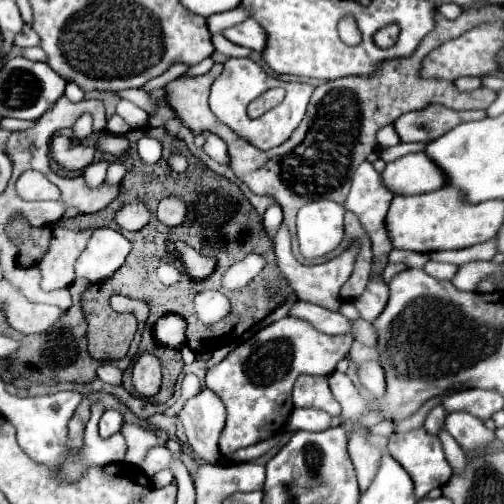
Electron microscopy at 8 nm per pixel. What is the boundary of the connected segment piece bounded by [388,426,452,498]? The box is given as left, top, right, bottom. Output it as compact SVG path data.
M422 426L408 430L408 432L394 432L388 436L388 452L392 454L392 458L396 462L402 464L402 468L410 474L410 478L414 480L414 490L418 498L424 498L432 488L440 488L444 486L450 476L452 476L452 468L444 456L442 444L438 440L438 436L428 434Z

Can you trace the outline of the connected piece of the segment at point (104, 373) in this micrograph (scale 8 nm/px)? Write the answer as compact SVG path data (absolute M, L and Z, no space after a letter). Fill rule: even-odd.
M102 364L98 368L98 378L108 384L122 384L122 372L120 372L120 368L116 368L112 364Z

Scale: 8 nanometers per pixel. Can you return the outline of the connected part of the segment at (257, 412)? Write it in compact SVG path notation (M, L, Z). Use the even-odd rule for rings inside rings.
M288 316L286 322L274 322L254 338L232 350L222 362L206 374L206 388L214 390L226 404L226 428L220 436L222 452L236 452L244 446L258 444L284 430L292 412L292 386L300 374L328 376L348 354L352 334L328 336L318 332L310 322Z

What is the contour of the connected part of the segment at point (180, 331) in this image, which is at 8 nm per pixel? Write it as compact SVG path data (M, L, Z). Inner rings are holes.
M178 314L162 316L154 326L154 338L166 348L184 348L186 346L186 320Z

